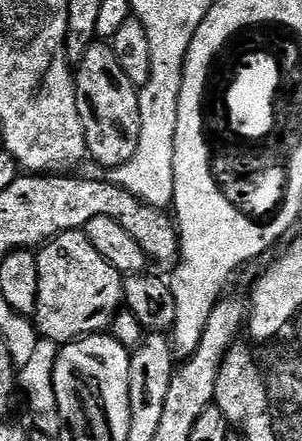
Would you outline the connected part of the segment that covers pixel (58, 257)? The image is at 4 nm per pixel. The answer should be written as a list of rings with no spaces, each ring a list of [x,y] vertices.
[[[84,230],[62,231],[44,244],[36,257],[39,289],[35,326],[40,338],[72,345],[77,339],[93,337],[112,328],[113,318],[122,310],[125,298],[123,275],[91,245]]]

